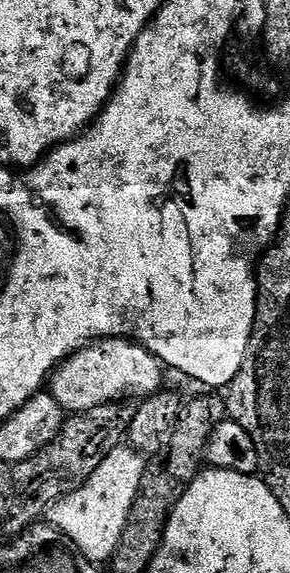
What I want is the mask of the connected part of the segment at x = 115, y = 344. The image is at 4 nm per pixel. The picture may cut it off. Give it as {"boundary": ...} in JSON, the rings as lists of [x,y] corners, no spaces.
{"boundary":[[[112,337],[110,339],[100,339],[81,350],[67,356],[58,367],[55,368],[49,379],[49,394],[58,401],[63,407],[64,412],[78,413],[88,411],[97,405],[105,405],[122,400],[123,395],[132,391],[138,397],[154,395],[164,386],[163,371],[164,364],[160,363],[159,358],[146,347],[136,343],[127,337]]]}

